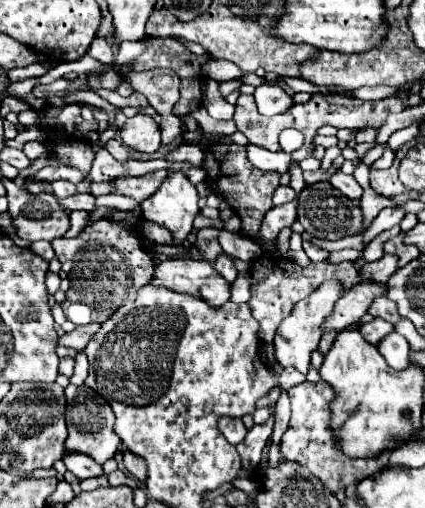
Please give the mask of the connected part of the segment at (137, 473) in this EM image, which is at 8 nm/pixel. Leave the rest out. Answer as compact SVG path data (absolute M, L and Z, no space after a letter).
M124 449L124 465L126 465L126 469L128 469L138 481L146 481L148 469L146 469L144 459L140 459L138 455L134 455L134 453L130 453L128 449Z

